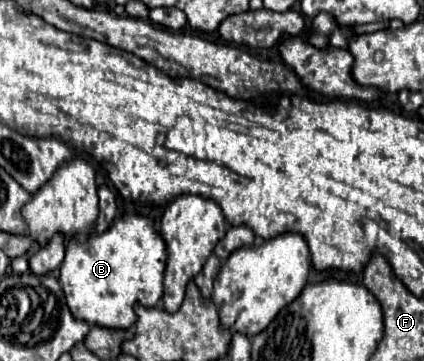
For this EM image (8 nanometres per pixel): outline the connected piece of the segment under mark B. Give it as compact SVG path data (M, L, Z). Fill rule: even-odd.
M125 213L117 217L107 231L71 237L65 249L65 259L61 263L59 283L63 287L67 305L77 319L87 321L89 325L99 323L101 327L127 329L137 321L133 305L139 301L145 307L155 307L163 297L163 273L167 263L167 245L163 237L155 231L151 217L141 217L137 213Z

